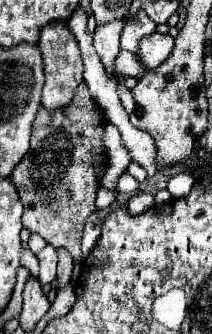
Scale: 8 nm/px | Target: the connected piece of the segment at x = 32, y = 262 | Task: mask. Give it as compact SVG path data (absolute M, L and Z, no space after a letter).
M27 246L22 247L20 262L22 266L29 269L30 274L33 277L38 278L39 263L37 257L32 253L32 251L30 251Z

